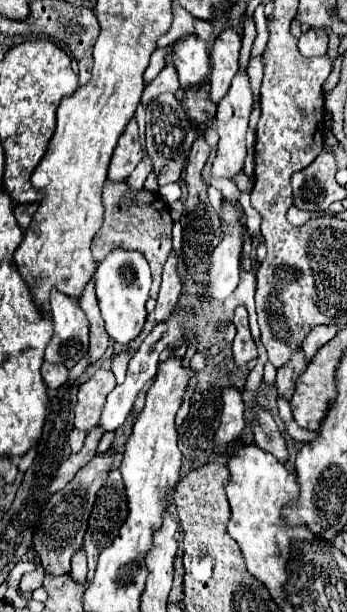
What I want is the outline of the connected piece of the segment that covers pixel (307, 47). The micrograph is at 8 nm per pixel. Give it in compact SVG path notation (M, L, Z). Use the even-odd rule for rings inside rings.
M308 29L298 39L298 49L304 57L320 57L326 55L328 49L328 35L322 29Z

